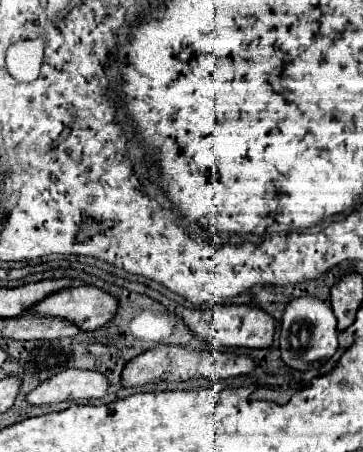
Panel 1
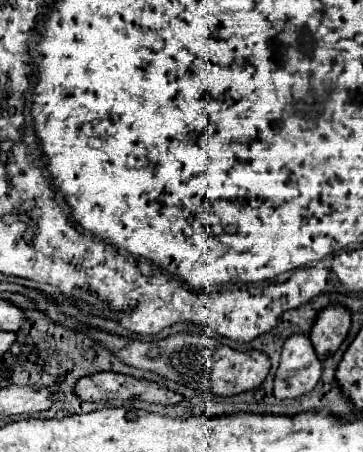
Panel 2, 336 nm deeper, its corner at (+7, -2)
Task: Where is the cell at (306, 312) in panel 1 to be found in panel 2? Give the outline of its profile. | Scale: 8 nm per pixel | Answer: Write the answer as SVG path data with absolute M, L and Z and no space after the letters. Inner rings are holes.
M292 333L284 347L274 379L274 395L294 399L312 391L322 375L322 363L304 333Z

